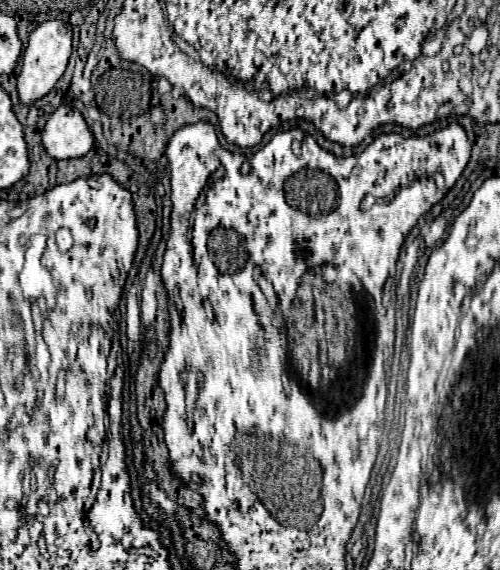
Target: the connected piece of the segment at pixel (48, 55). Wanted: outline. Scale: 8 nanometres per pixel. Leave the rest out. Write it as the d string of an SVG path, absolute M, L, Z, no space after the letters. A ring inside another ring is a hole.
M59 19L45 21L29 35L29 45L25 49L21 75L17 79L19 99L23 105L31 105L33 101L45 97L55 87L55 83L59 81L59 77L67 67L71 51L73 51L73 27L65 21L59 21Z

